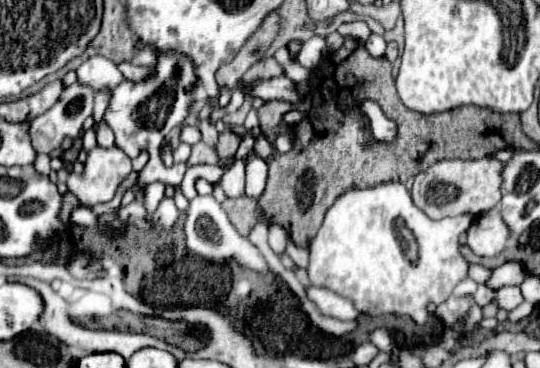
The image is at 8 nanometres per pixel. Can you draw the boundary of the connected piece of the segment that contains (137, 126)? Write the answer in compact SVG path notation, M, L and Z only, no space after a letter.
M160 53L156 65L156 77L146 79L142 83L122 81L118 87L112 89L112 99L104 111L104 121L112 127L116 135L116 147L120 147L128 157L138 157L140 151L148 151L148 163L140 172L138 183L134 189L126 191L121 200L122 206L129 205L135 200L136 191L155 181L169 185L180 185L187 170L185 162L175 163L171 168L166 168L160 159L160 145L164 137L170 133L172 127L180 125L188 113L190 93L188 89L198 83L194 75L194 65L188 57L180 53Z

